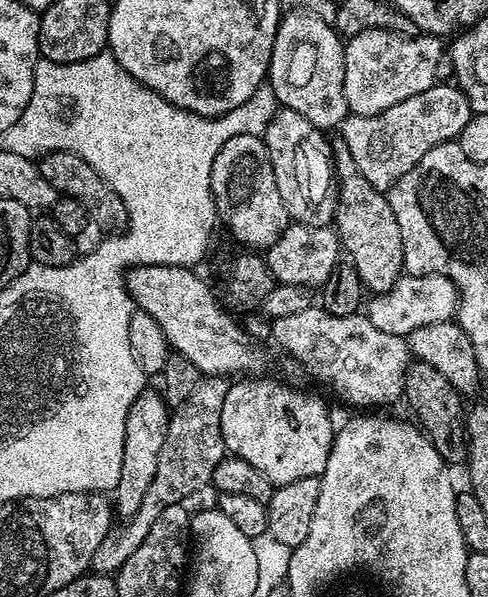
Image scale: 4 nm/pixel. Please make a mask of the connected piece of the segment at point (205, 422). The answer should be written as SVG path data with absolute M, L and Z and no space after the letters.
M208 376L200 379L199 385L185 398L180 408L170 413L167 421L167 437L165 446L161 446L161 458L157 462L157 474L153 474L153 482L149 490L145 490L145 498L141 498L141 506L137 514L126 517L120 526L112 527L107 537L97 546L97 554L93 554L91 568L99 574L118 572L130 556L137 551L137 546L145 542L153 522L161 515L161 510L175 503L186 501L186 496L199 492L210 485L213 470L217 470L217 462L225 455L221 438L221 406L225 406L225 394L229 384L222 376Z

